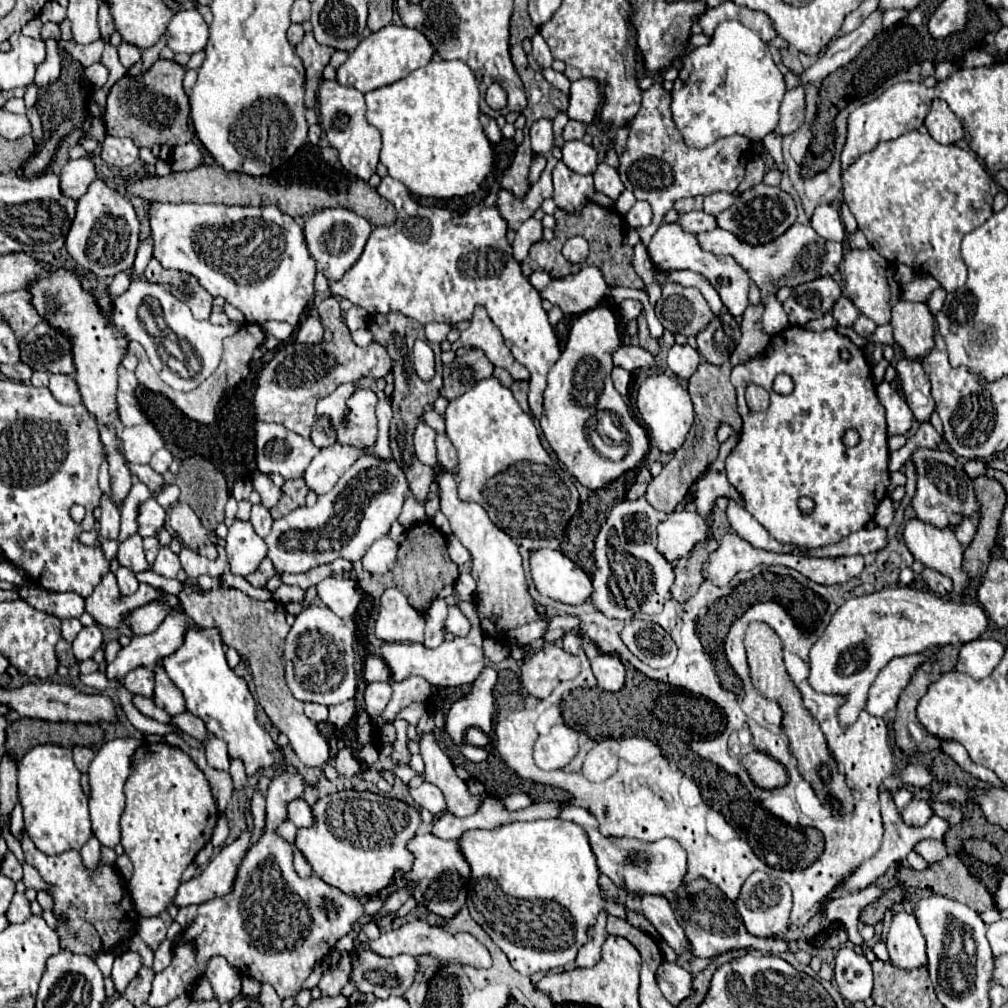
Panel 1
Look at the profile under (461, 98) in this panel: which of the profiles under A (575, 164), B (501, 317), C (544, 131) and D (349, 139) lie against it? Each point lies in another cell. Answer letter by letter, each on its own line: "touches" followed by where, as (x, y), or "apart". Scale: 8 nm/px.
A: apart
B: touches (401, 183)
C: apart
D: touches (373, 126)

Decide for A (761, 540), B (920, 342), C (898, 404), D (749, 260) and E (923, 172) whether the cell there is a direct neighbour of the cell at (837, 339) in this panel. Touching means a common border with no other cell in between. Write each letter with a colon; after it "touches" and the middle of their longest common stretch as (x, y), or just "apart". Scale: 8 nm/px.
A: touches (769, 533)
B: apart
C: touches (884, 410)
D: touches (780, 331)
E: apart

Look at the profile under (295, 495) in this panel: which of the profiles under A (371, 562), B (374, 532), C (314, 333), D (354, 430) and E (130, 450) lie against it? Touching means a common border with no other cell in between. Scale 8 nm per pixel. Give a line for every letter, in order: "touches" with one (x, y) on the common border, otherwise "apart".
A: apart
B: touches (289, 512)
C: apart
D: apart
E: apart

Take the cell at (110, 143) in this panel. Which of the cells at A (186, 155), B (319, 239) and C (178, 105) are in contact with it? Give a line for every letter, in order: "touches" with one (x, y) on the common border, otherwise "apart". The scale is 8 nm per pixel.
A: apart
B: apart
C: touches (127, 137)

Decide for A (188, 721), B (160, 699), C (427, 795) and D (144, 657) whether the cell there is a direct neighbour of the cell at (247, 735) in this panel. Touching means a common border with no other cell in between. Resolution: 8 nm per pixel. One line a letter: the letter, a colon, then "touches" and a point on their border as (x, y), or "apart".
A: touches (201, 719)
B: touches (175, 685)
C: apart
D: touches (178, 647)

